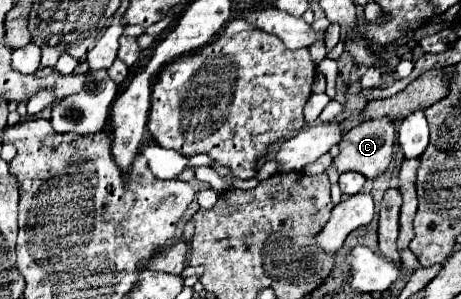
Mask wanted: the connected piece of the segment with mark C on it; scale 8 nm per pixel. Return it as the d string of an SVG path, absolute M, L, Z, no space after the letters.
M371 119L363 121L361 125L349 129L341 143L339 143L339 155L333 159L333 167L337 173L347 173L347 171L357 171L365 175L367 179L377 177L387 169L393 157L393 143L395 143L395 125L391 119Z

